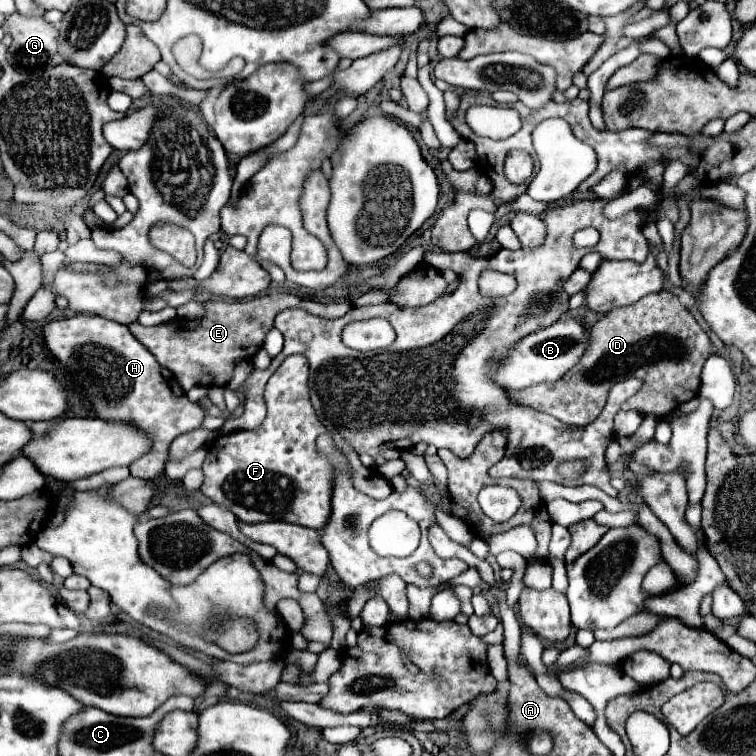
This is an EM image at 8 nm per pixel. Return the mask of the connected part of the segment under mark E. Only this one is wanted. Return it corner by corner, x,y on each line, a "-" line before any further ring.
272,292
266,296
258,296
248,302
238,300
208,300
204,302
202,318
174,318
166,324
158,326
142,326
140,322
130,324
130,332
156,356
160,366
174,372
180,386
188,392
194,386
220,386
224,388
232,370
238,362
250,360
263,346
264,336
274,327
274,318
286,308
302,308
320,318
340,318
350,306
348,304
320,304
312,300
300,300
298,296

